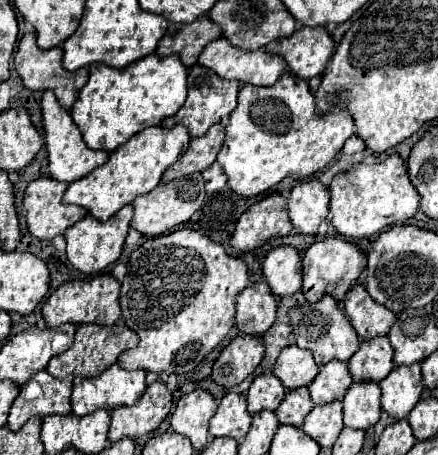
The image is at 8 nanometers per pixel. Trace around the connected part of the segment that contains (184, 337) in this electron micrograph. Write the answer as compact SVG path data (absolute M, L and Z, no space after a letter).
M182 228L182 230L176 230L172 234L166 234L166 236L160 236L160 238L148 238L144 244L140 244L138 248L134 248L134 252L130 254L130 260L128 260L128 274L126 278L122 280L122 296L120 296L120 302L122 302L122 318L124 318L124 324L134 330L140 338L138 346L134 350L128 350L120 356L118 360L118 366L124 368L124 370L144 370L148 374L188 374L192 372L224 338L226 334L230 332L230 328L234 326L234 314L236 314L236 296L248 286L248 270L246 270L246 264L242 258L232 258L224 252L224 248L220 244L214 244L208 236L196 232L196 230L188 230L188 228Z

